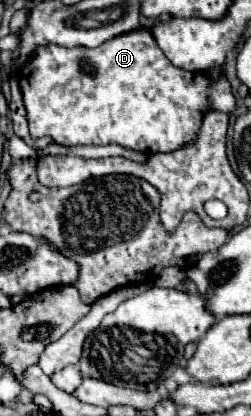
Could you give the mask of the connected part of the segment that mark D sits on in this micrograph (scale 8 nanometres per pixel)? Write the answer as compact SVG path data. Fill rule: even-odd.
M147 28L115 36L97 48L65 48L57 44L37 46L33 56L21 66L17 80L23 92L31 136L51 136L53 142L61 146L121 144L145 154L173 152L197 140L207 112L219 110L229 114L235 110L235 96L225 72L221 72L219 80L213 80L207 72L175 68Z

